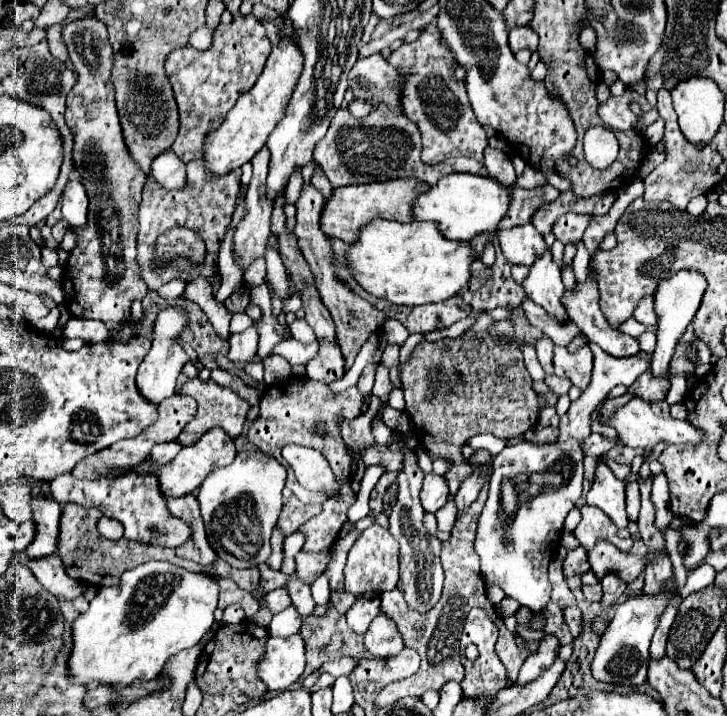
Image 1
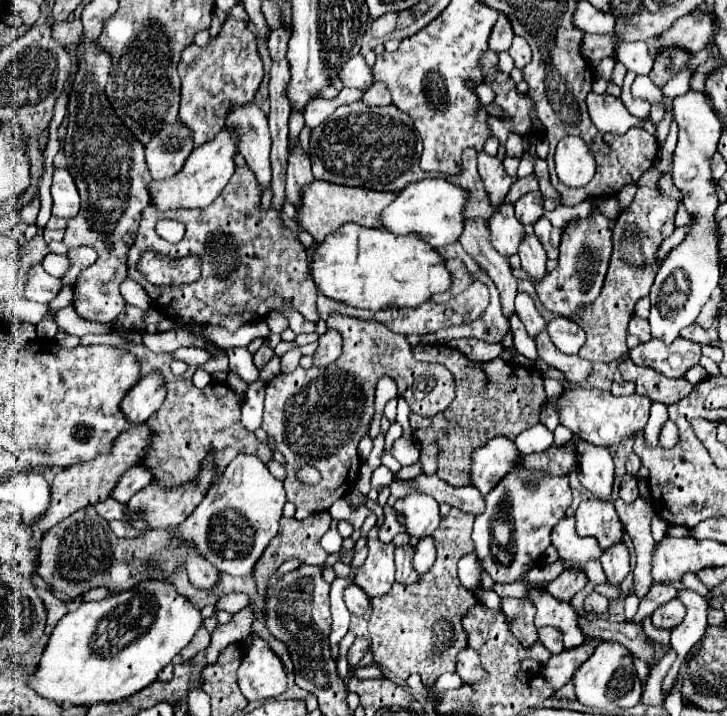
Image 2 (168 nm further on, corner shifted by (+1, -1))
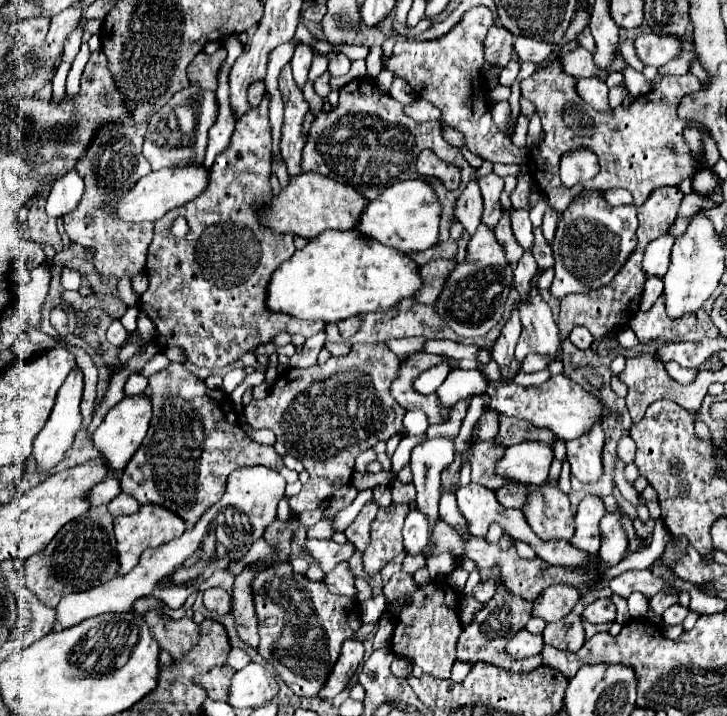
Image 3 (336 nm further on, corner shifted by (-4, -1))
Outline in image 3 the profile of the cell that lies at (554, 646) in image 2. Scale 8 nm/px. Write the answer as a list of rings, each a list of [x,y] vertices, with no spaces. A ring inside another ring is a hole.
[[[520,630],[510,642],[508,642],[508,652],[518,660],[526,656],[540,654],[544,648],[542,634],[530,634],[528,630]]]

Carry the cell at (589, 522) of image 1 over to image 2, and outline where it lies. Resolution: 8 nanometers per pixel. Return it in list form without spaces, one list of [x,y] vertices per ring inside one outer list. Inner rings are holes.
[[[597,498],[585,500],[575,510],[575,518],[577,518],[577,534],[593,536],[603,550],[621,542],[623,536],[621,520],[611,502]]]

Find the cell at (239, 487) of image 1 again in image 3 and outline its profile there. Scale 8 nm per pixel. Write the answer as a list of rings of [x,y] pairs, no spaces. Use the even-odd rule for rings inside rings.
[[[240,466],[230,474],[220,502],[210,506],[202,518],[198,518],[192,530],[186,530],[180,538],[164,546],[144,550],[140,562],[128,574],[118,576],[104,586],[96,586],[94,590],[76,592],[62,598],[62,602],[56,606],[56,628],[70,628],[86,618],[106,612],[126,612],[140,596],[154,596],[170,608],[180,608],[188,596],[200,590],[200,584],[212,576],[212,572],[228,570],[232,562],[242,560],[250,546],[264,536],[266,528],[276,520],[276,506],[284,498],[284,488],[286,480],[272,468]],[[188,560],[194,560],[194,568],[186,568],[184,572],[184,564]]]

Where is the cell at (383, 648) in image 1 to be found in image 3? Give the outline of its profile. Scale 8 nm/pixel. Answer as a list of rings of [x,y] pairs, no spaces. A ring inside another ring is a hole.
[[[346,640],[342,644],[342,654],[334,666],[334,674],[330,674],[328,682],[326,682],[326,690],[322,690],[322,694],[318,694],[320,698],[334,698],[336,694],[340,694],[350,678],[358,672],[360,662],[364,660],[364,646],[360,640]]]

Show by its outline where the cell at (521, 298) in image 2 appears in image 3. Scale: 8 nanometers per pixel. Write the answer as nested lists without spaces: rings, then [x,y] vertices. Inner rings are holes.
[[[524,252],[524,256],[520,258],[520,262],[514,268],[514,288],[520,294],[520,298],[530,298],[530,290],[532,290],[532,278],[538,272],[538,264],[534,262],[532,252]]]

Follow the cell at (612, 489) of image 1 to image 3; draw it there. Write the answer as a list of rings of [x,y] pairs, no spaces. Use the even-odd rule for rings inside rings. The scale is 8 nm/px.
[[[594,426],[594,430],[590,430],[590,436],[586,438],[566,442],[566,454],[572,466],[572,474],[586,484],[598,482],[604,472],[602,450],[604,450],[604,430],[600,426]]]

